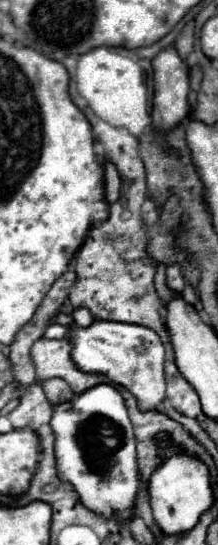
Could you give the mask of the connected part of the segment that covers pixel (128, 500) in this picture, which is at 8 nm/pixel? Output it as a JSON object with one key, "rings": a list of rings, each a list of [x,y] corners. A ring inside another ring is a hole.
{"rings":[[[97,385],[73,401],[61,403],[53,409],[51,427],[55,433],[55,455],[61,479],[69,481],[81,497],[81,503],[95,513],[113,517],[119,515],[121,521],[133,517],[135,497],[141,487],[137,471],[135,435],[129,421],[123,397],[111,385]],[[115,437],[117,447],[107,449],[105,439]]]}

